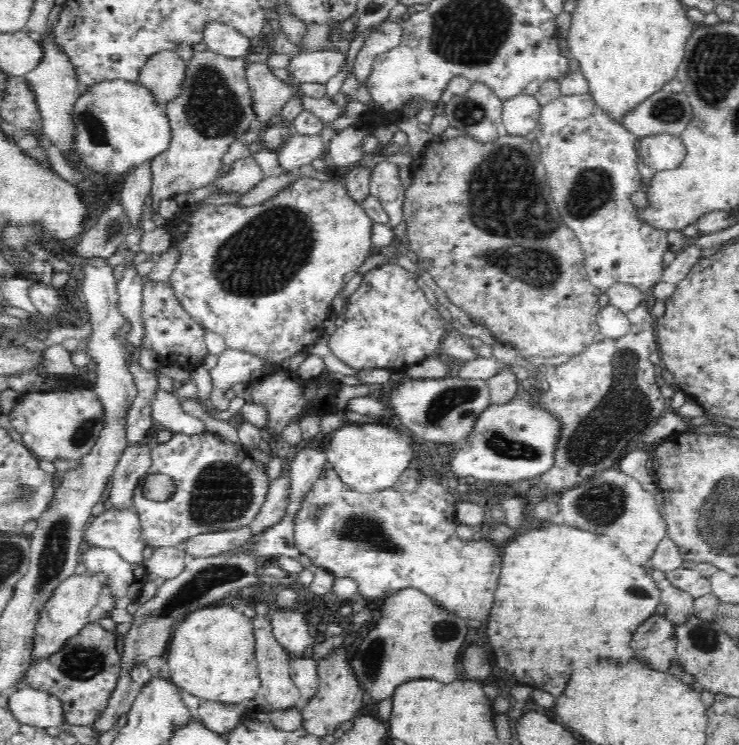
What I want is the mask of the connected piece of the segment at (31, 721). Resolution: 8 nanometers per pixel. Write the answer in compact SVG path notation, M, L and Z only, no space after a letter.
M20 685L5 700L16 722L44 729L62 724L59 702L48 693Z

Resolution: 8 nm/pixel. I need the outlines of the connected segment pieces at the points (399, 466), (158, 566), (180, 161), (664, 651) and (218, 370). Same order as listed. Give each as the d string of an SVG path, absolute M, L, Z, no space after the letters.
M348 419L342 427L331 432L327 445L328 467L335 470L344 484L352 490L382 490L390 486L412 462L417 450L411 436L398 427L386 426L372 420Z
M153 547L152 555L144 559L142 565L148 573L167 579L179 573L187 559L182 547Z
M207 49L194 52L194 56L185 62L184 80L179 91L163 104L171 128L168 148L153 156L148 163L149 193L153 201L158 202L214 182L220 159L228 152L229 146L246 134L248 129L258 126L258 113L254 110L254 99L241 61L243 59L216 54Z
M654 614L634 630L632 648L648 660L654 670L667 670L676 659L672 622Z
M232 350L221 355L216 364L208 368L208 376L212 380L209 399L219 412L228 410L230 399L225 393L230 392L236 384L249 381L250 373L256 368L262 368L259 360Z

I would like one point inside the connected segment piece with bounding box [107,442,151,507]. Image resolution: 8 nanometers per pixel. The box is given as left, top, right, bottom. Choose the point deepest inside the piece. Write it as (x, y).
(134, 461)

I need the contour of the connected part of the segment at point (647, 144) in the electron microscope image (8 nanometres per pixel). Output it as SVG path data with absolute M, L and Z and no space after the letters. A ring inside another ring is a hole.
M666 133L637 139L636 151L640 160L656 172L679 167L685 157L685 146L680 137Z

